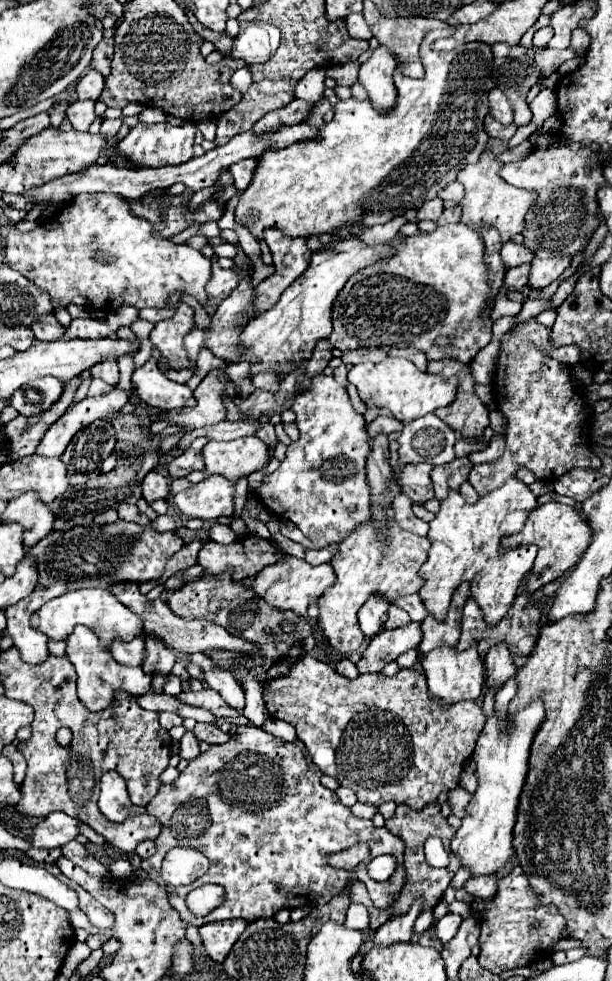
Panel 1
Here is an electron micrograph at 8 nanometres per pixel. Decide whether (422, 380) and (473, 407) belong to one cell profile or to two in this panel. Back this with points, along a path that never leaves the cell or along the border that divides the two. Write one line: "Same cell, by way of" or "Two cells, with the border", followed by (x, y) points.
Two cells, with the border (427, 370), (430, 373), (437, 374), (437, 376), (451, 378), (457, 384), (455, 399), (448, 406), (436, 409), (434, 412)

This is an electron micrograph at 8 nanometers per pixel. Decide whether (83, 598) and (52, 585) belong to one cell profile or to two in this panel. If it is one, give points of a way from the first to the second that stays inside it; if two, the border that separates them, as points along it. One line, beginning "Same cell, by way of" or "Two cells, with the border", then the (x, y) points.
Two cells, with the border (31, 619), (33, 614), (44, 603), (64, 595), (64, 593), (77, 591), (81, 588), (104, 588), (110, 590)

